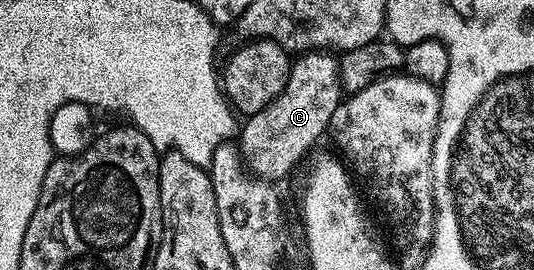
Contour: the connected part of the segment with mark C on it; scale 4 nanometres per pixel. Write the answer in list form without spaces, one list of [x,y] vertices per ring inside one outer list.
[[[328,52],[298,55],[292,61],[287,86],[283,86],[275,102],[240,125],[239,155],[250,176],[278,182],[324,132],[326,135],[330,131],[331,118],[343,99],[338,63],[338,57]]]

